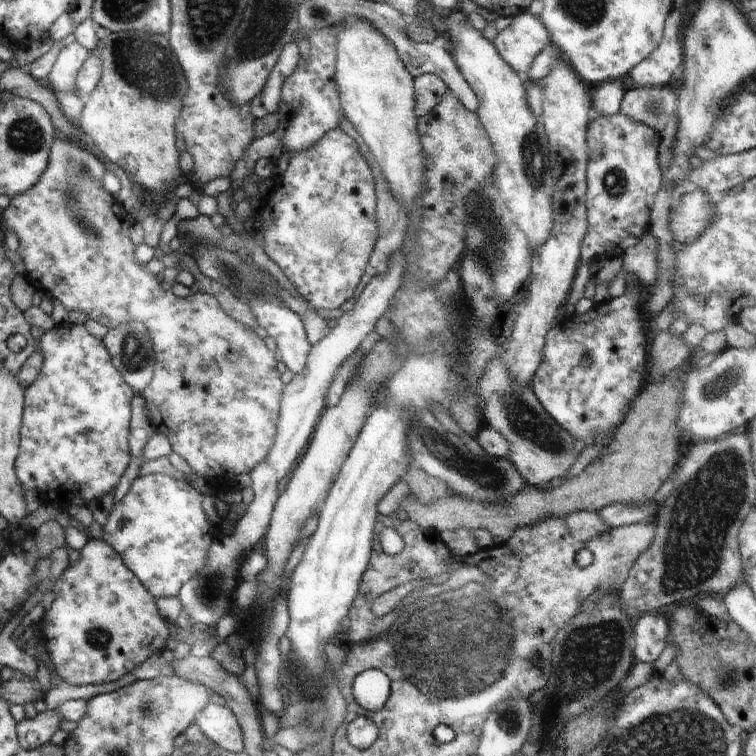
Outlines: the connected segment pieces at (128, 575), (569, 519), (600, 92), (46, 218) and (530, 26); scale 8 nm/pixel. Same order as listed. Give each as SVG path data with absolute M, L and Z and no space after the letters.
M89 538L88 542L80 551L80 560L74 565L66 568L64 579L58 581L53 588L54 600L51 602L50 608L44 613L40 621L40 630L43 632L43 643L49 657L51 658L54 669L57 674L62 676L63 680L71 685L80 686L81 684L101 684L104 682L114 682L120 680L124 674L129 674L131 670L144 662L154 652L165 650L166 642L170 638L167 622L159 614L159 610L155 605L155 599L146 590L146 587L140 582L140 579L124 564L120 555L104 540Z
M572 511L563 518L572 538L585 543L596 538L600 533L610 530L602 520L599 511Z
M626 79L606 81L590 90L592 98L592 115L613 115L621 108L623 94L629 87Z
M66 138L55 140L50 152L49 164L46 165L46 170L44 170L38 182L28 188L27 192L12 197L8 206L3 210L3 221L6 224L6 230L12 230L16 234L16 238L18 238L18 248L15 251L19 254L21 265L23 266L20 274L23 274L33 286L44 290L48 296L55 300L60 300L66 310L82 310L82 312L88 314L88 318L100 322L100 324L107 326L109 329L113 329L122 323L134 321L138 321L145 326L148 338L153 346L155 365L150 382L145 389L141 390L141 395L147 401L149 419L154 432L165 434L168 437L173 452L190 464L196 477L202 477L213 485L216 483L228 485L233 482L234 477L238 476L238 474L250 474L255 466L258 466L268 456L269 450L275 443L280 403L285 391L285 384L280 379L281 373L276 369L279 357L267 339L258 336L254 329L246 327L228 315L220 307L214 295L194 293L186 298L178 298L178 295L175 295L172 290L166 291L161 288L161 278L154 275L146 267L146 263L138 262L134 255L138 245L132 243L128 230L130 230L132 223L135 222L135 218L128 214L128 211L114 196L103 189L103 178L107 172L106 164L102 159L92 154L86 147Z
M522 13L513 17L512 23L497 34L493 43L500 56L528 86L527 72L536 55L550 45L551 38L538 16Z

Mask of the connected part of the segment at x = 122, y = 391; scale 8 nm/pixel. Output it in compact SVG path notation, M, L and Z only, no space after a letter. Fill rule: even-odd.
M74 323L55 325L49 331L42 332L40 344L43 355L42 372L36 377L34 384L25 388L24 430L20 430L20 434L24 434L24 442L20 442L20 478L24 478L24 486L28 486L28 490L32 491L42 500L59 504L60 500L66 498L66 496L70 496L70 498L74 496L74 498L82 500L82 506L87 507L87 504L90 504L92 500L98 500L104 494L108 494L112 490L114 491L120 478L122 478L122 474L128 468L131 456L128 440L129 424L131 421L131 402L134 398L134 391L112 364L110 352L106 352L106 348L104 348L105 344L102 344L100 340L96 340L84 328L84 325L75 325Z

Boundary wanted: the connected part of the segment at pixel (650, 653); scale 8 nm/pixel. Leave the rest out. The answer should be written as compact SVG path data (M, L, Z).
M643 615L634 621L635 662L655 662L670 641L670 627L664 617Z

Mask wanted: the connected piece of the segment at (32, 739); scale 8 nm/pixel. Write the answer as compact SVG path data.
M46 709L32 719L22 719L18 722L18 740L22 750L41 748L43 744L50 743L50 738L59 729L60 722L64 720L58 711Z

